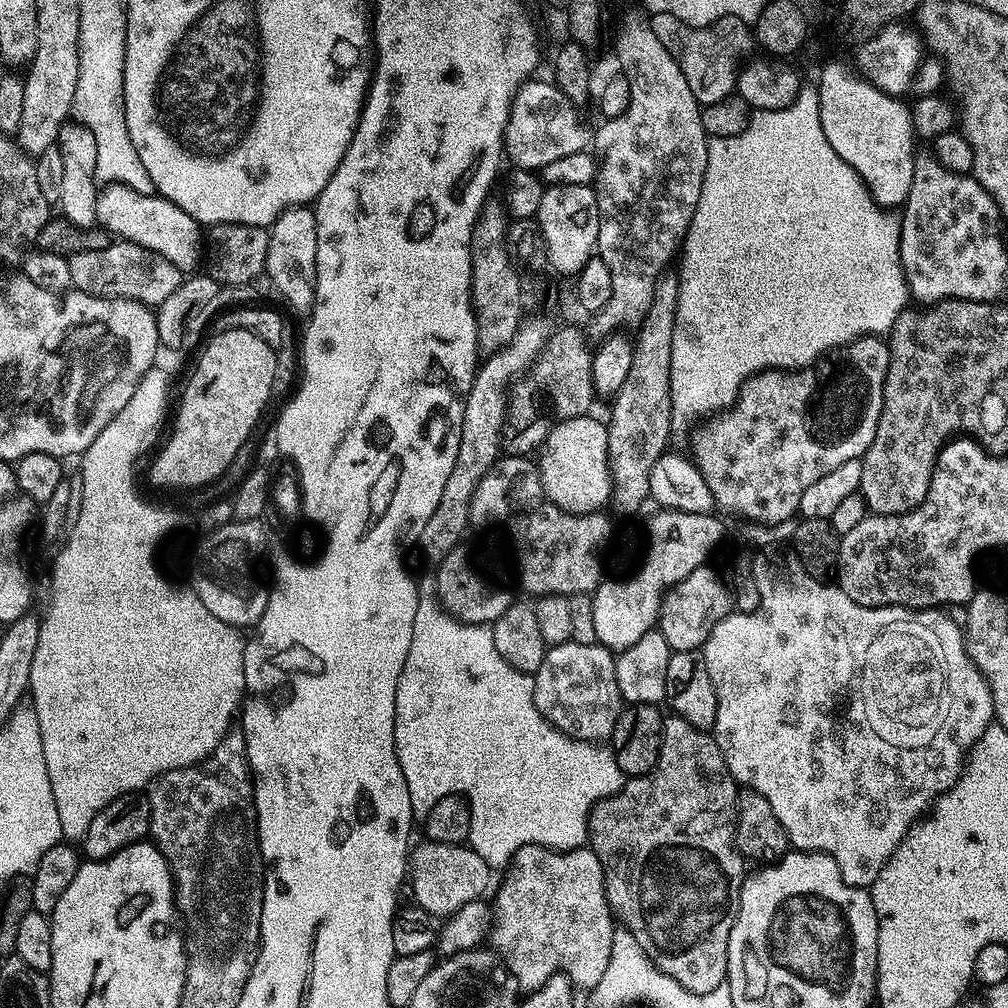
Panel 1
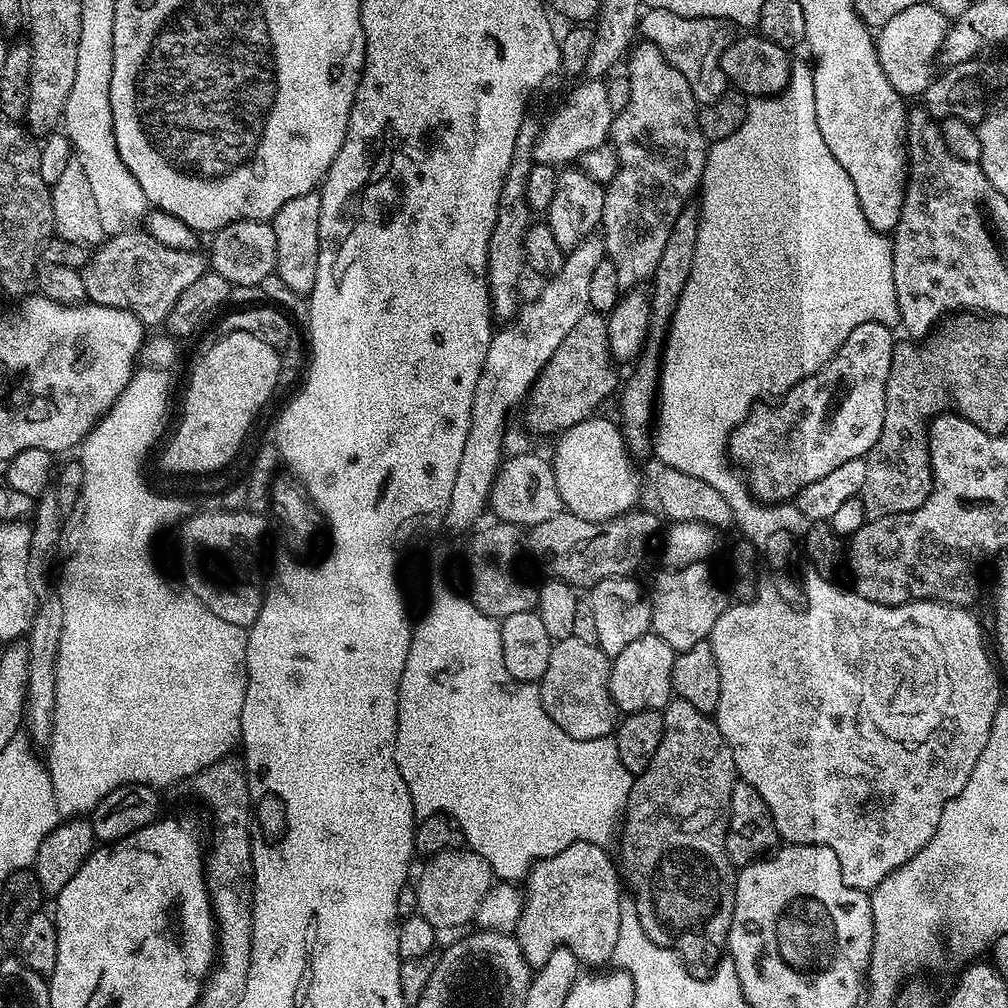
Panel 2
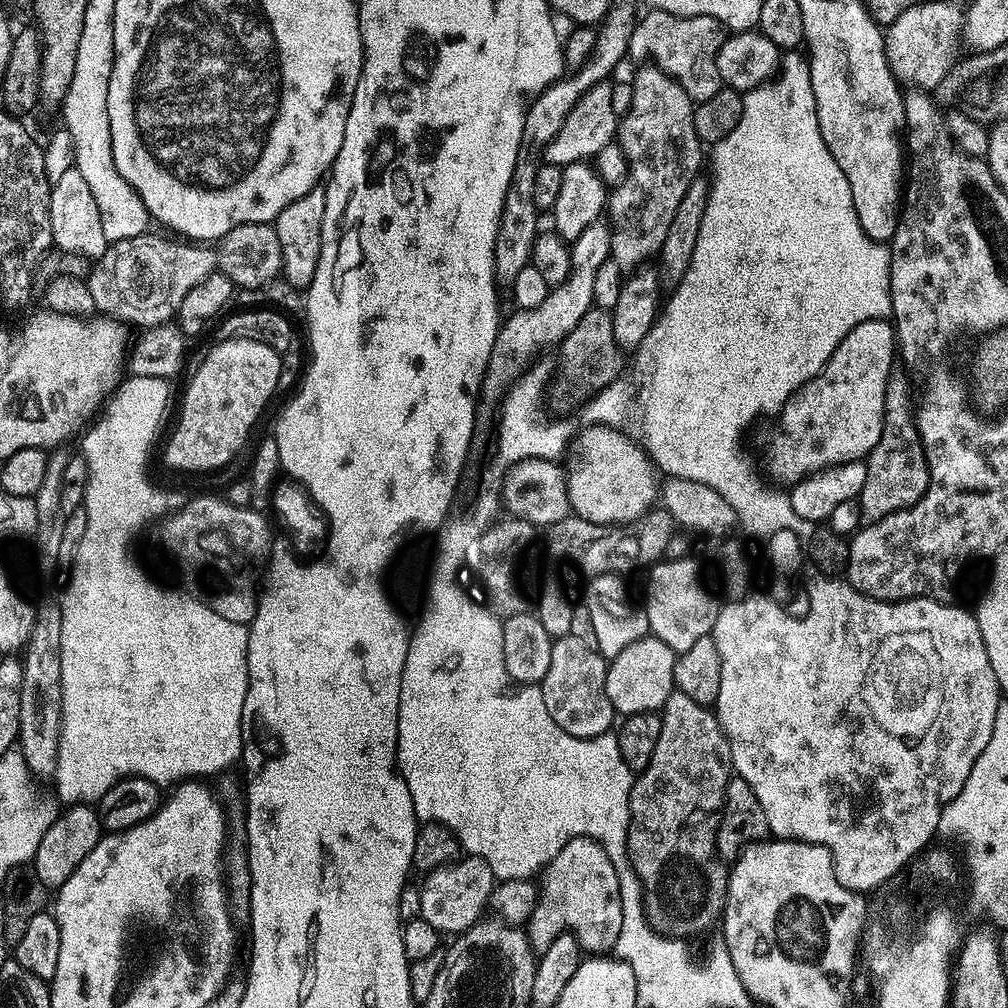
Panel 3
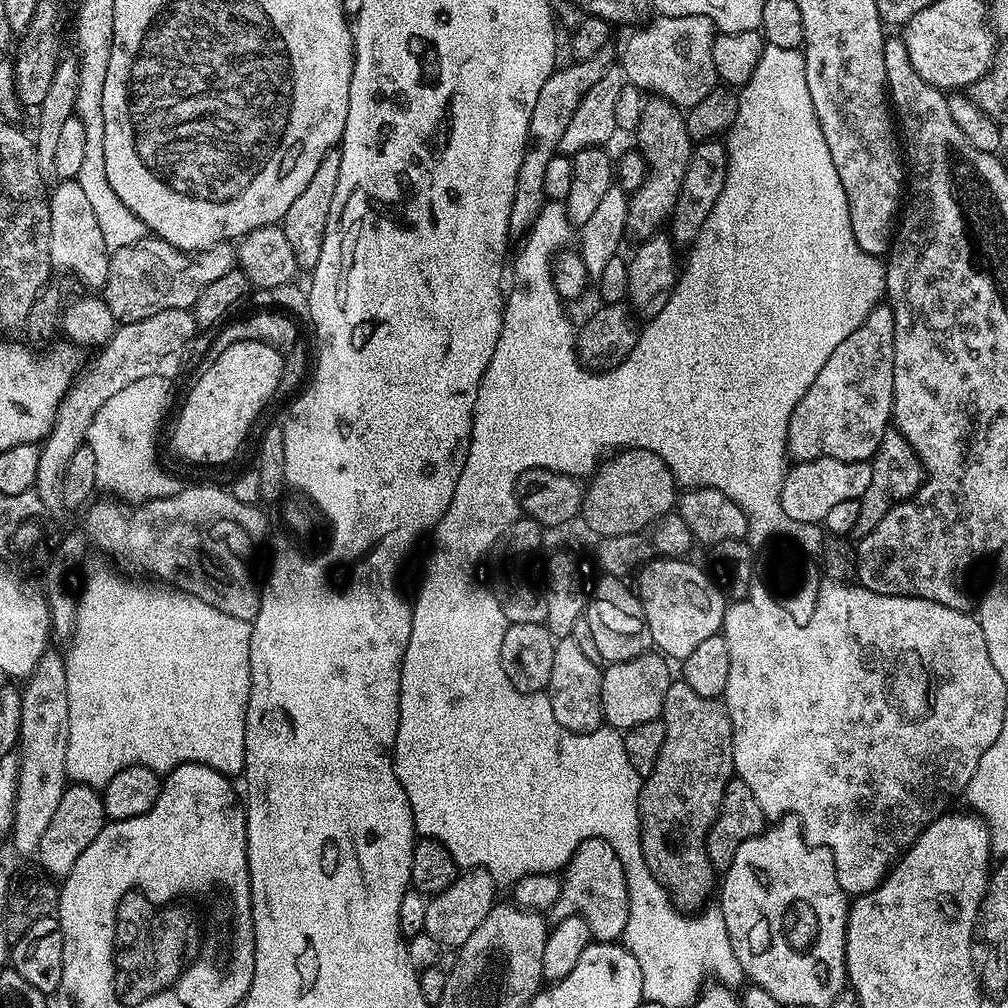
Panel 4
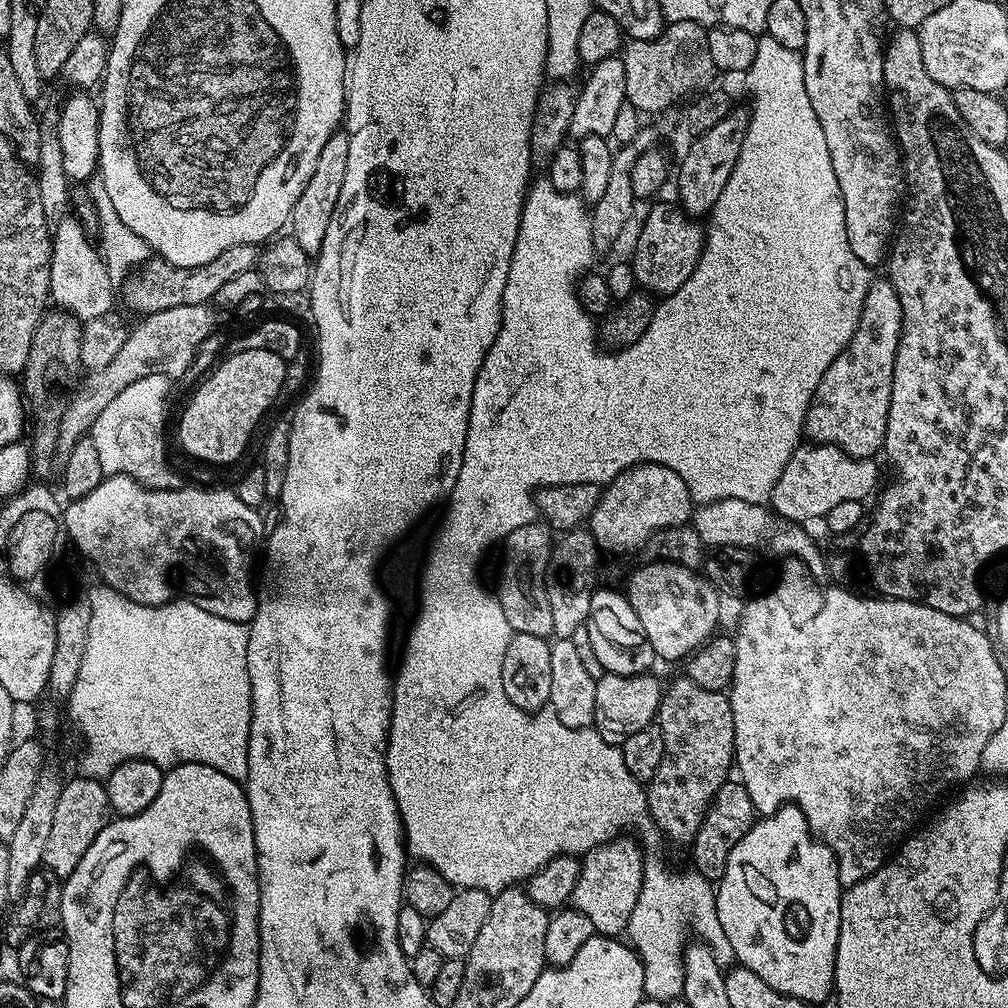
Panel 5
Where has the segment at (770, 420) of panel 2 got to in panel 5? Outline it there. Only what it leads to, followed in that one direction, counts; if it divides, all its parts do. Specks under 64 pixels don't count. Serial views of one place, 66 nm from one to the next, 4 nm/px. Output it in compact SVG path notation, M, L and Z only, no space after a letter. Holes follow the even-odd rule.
M873 279L870 290L866 290L866 302L862 302L862 314L848 347L822 374L804 418L802 432L813 445L832 444L853 457L875 457L886 438L894 358L902 330L902 302L898 302L891 279L883 279Z

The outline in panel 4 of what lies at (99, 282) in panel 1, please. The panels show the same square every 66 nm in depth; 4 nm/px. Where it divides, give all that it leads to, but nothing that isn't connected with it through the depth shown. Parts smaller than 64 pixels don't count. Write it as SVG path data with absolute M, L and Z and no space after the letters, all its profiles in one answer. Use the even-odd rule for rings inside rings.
M145 238L134 246L117 248L109 255L102 299L104 305L110 310L110 314L114 314L114 318L120 324L138 322L142 318L150 318L150 314L162 314L162 310L178 310L179 308L190 310L196 305L196 299L202 294L202 290L206 290L206 286L210 286L212 282L218 282L222 274L230 274L236 267L236 249L228 242L215 244L213 248L189 254L179 252L165 240Z

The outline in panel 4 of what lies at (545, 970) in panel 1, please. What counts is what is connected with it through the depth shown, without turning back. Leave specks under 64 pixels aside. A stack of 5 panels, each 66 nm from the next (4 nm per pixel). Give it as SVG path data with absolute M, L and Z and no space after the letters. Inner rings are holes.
M598 838L582 842L563 869L560 884L561 894L550 911L553 921L580 916L590 926L593 941L616 942L623 937L628 917L628 883L610 842Z

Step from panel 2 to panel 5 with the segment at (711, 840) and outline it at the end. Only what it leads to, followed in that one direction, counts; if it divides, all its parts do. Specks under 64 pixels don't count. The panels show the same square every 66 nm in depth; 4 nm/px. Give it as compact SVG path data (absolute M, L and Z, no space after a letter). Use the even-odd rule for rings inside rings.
M681 678L663 689L660 697L658 723L662 730L664 747L662 749L662 766L658 766L658 774L647 781L649 817L656 819L656 824L672 840L691 840L698 834L698 826L702 826L702 818L712 805L712 799L718 794L722 785L730 779L734 768L734 714L732 701L727 691L715 692L698 686L698 682Z

